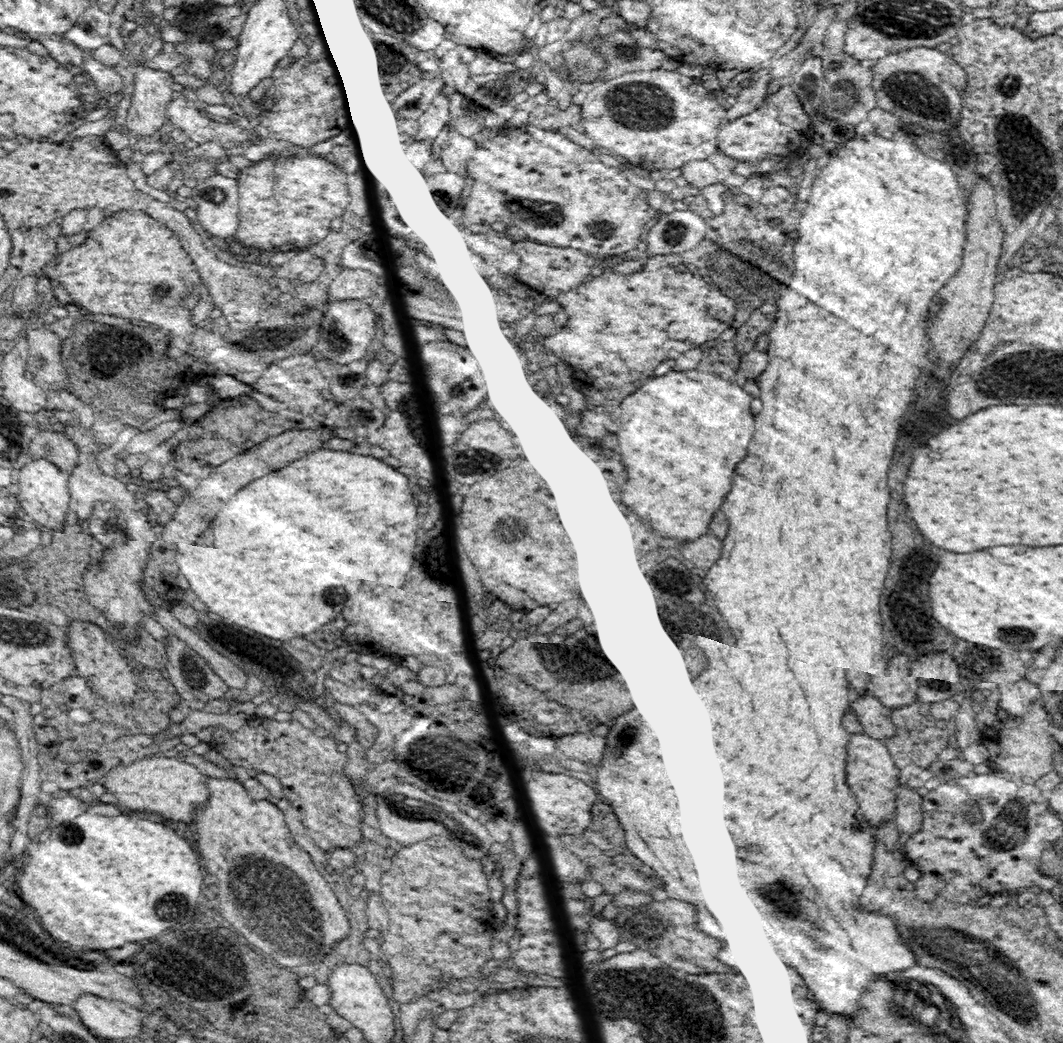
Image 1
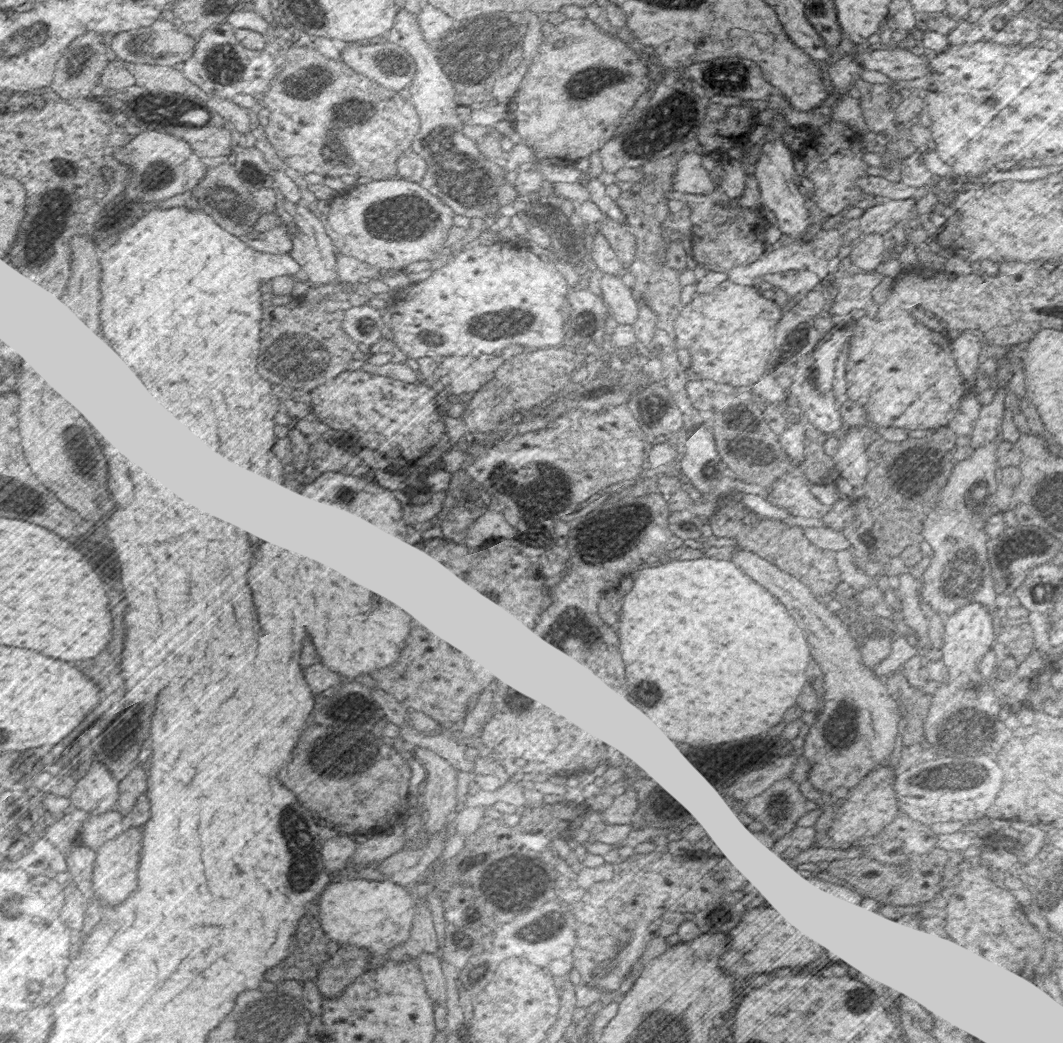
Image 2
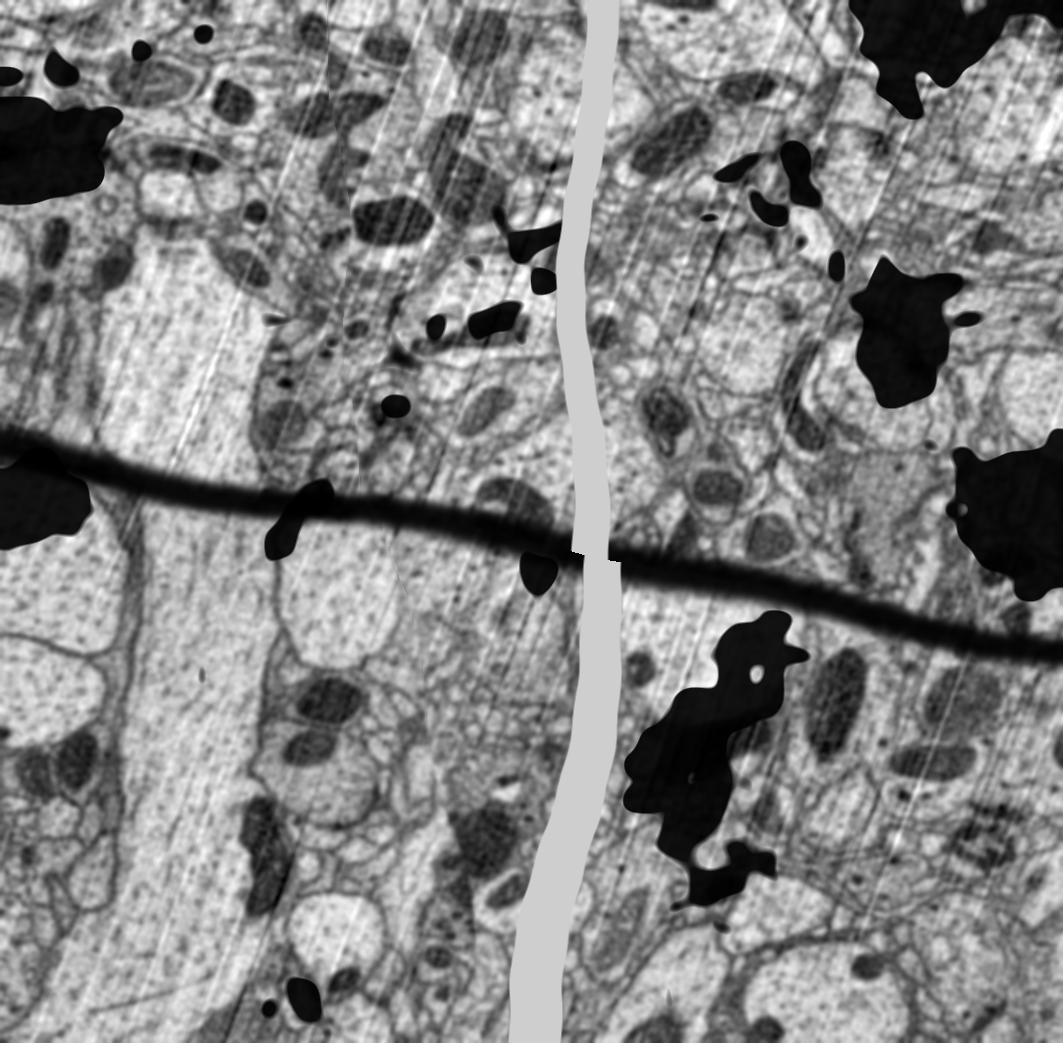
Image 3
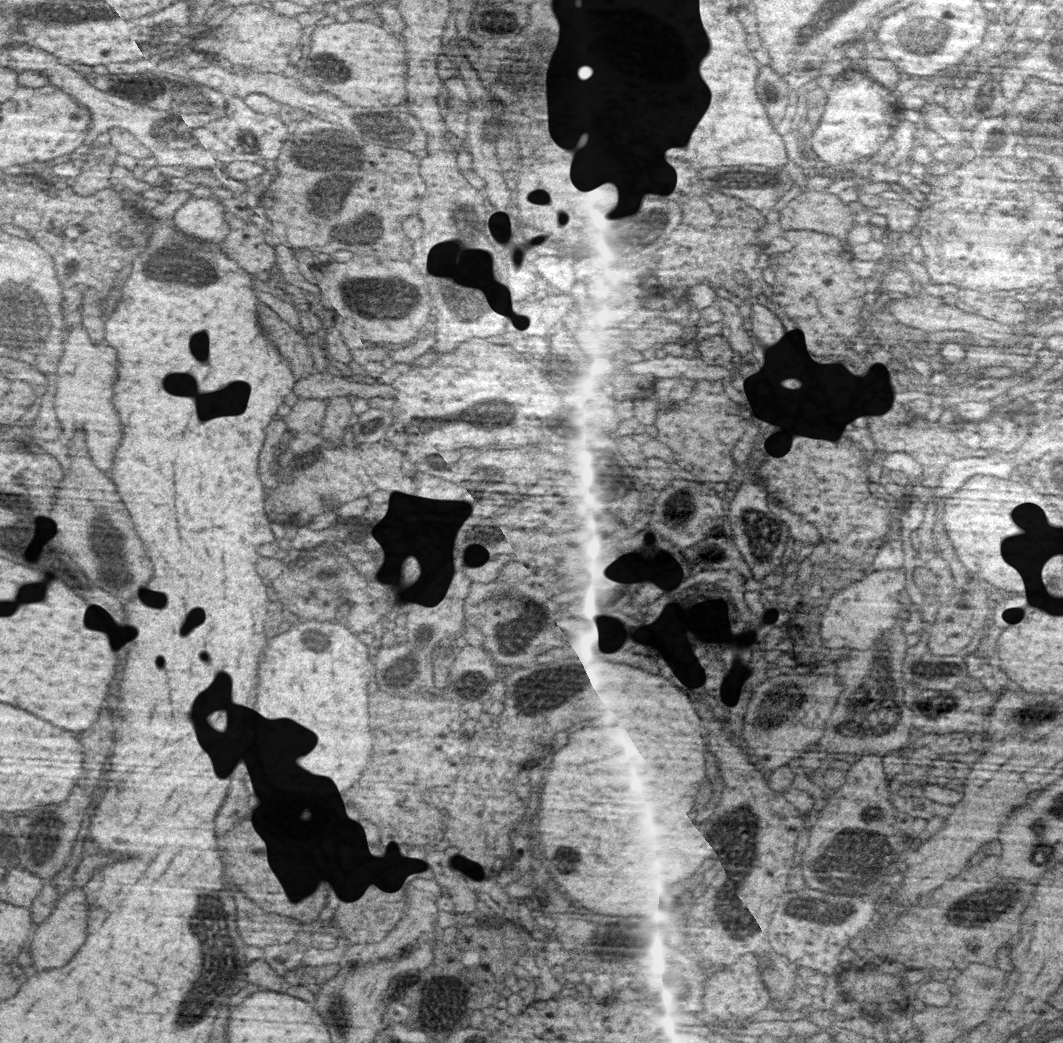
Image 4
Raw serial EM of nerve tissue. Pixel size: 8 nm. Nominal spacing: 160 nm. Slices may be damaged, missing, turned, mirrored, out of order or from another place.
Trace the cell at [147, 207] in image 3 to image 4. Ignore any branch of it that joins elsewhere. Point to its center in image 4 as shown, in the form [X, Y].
[204, 219]

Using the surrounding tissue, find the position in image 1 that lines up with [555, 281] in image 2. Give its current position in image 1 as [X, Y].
[475, 166]

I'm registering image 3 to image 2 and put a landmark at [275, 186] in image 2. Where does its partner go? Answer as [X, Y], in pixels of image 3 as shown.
[280, 225]

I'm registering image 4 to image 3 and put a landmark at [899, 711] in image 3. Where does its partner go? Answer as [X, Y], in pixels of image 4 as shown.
[796, 854]

